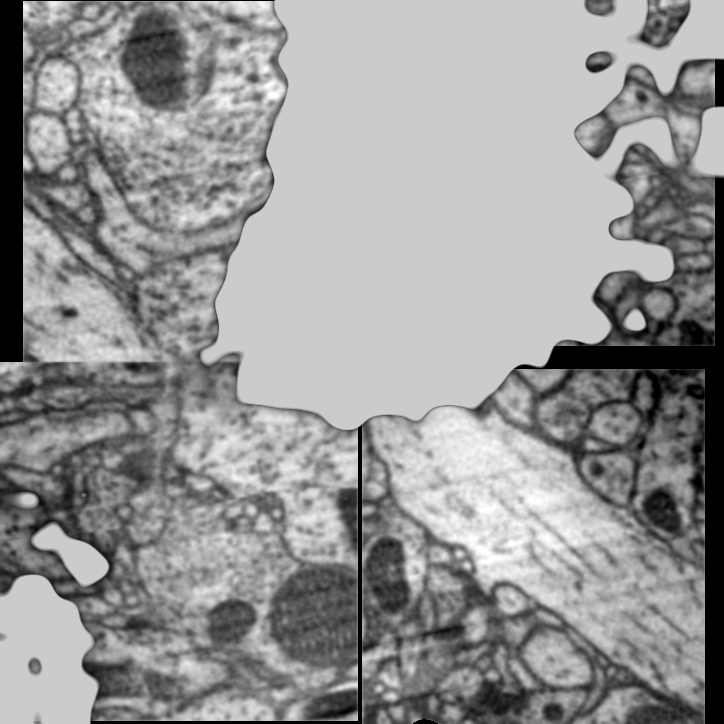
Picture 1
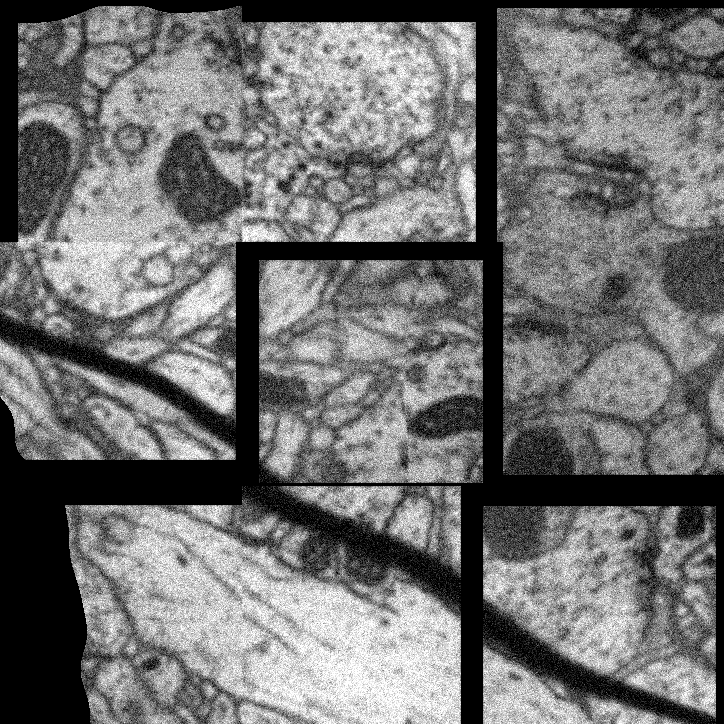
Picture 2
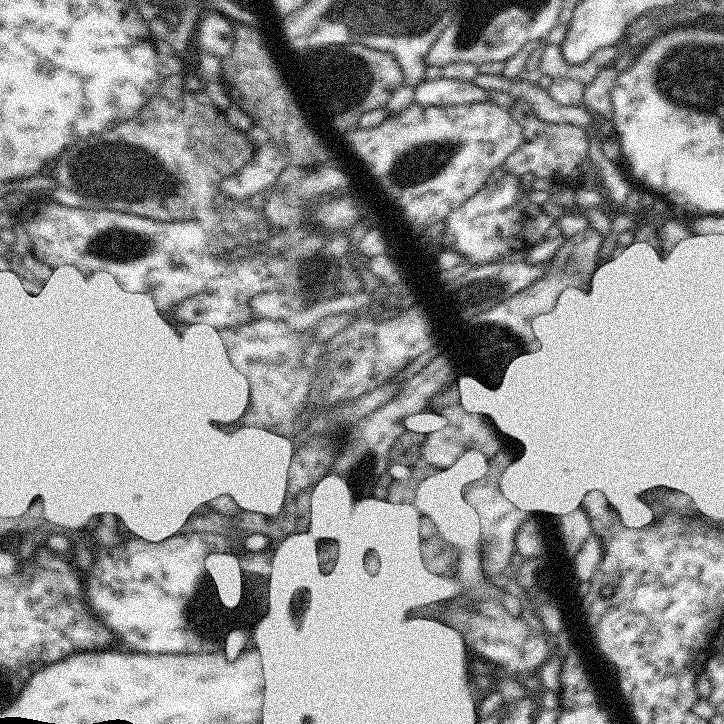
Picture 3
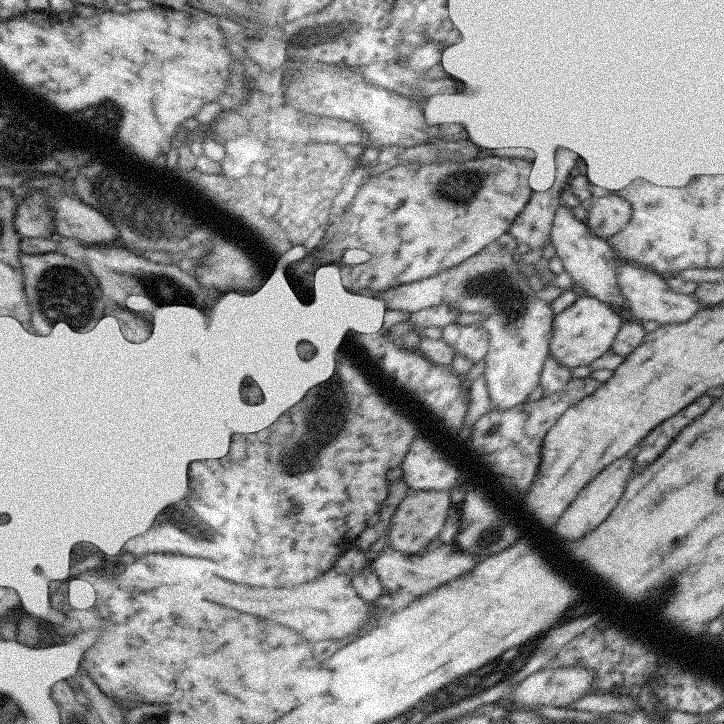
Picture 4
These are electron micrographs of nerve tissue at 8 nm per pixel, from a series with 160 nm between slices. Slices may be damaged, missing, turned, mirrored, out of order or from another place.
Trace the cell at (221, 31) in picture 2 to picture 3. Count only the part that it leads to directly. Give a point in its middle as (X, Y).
(697, 128)

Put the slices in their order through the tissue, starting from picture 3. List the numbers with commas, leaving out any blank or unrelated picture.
3, 4, 1, 2

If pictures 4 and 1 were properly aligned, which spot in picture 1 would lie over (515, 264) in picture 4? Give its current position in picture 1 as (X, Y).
(650, 184)

